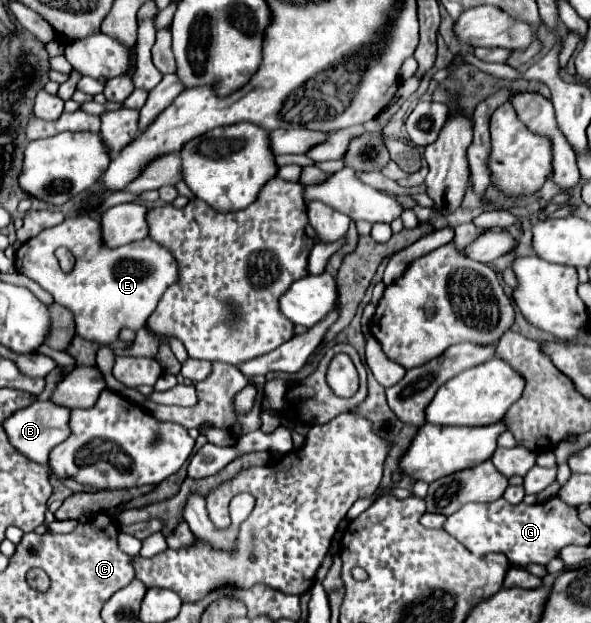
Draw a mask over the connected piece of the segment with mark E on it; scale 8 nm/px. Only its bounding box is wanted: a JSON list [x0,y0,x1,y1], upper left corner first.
[16,218,178,344]

